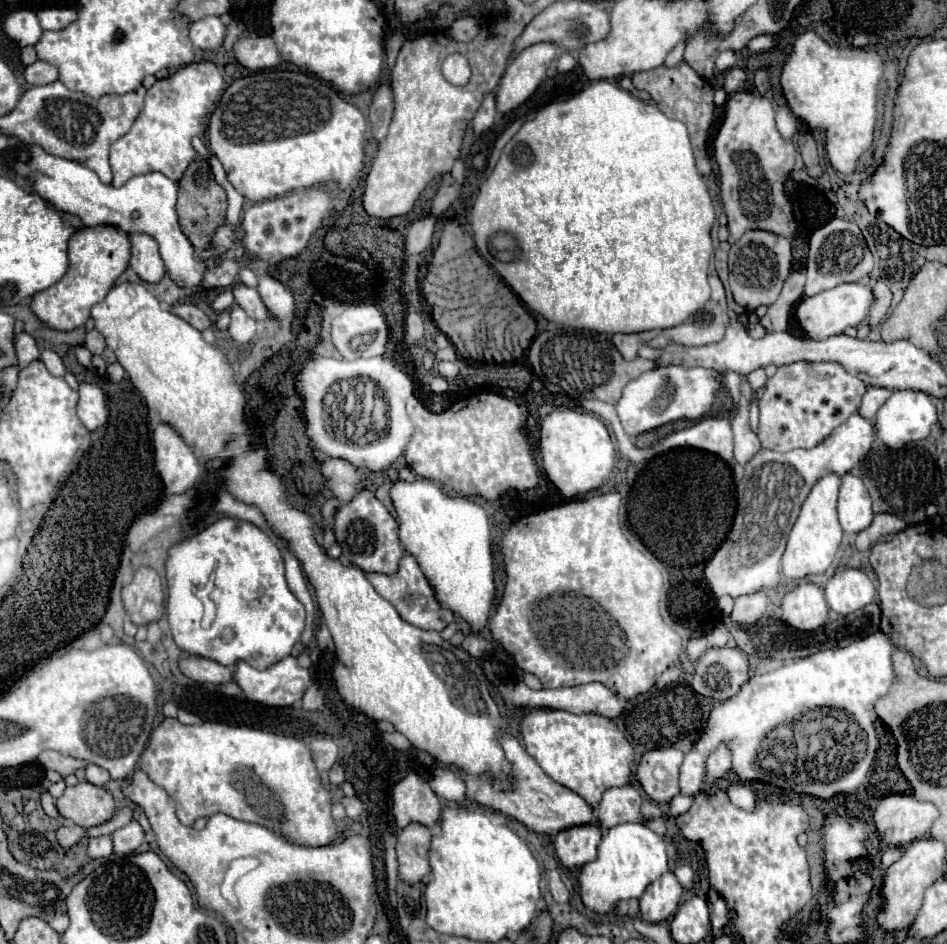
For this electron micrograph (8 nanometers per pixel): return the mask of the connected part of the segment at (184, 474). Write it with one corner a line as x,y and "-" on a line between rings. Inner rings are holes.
160,422
152,434
156,448
156,470
160,472
168,494
190,490
200,476
200,458
170,424

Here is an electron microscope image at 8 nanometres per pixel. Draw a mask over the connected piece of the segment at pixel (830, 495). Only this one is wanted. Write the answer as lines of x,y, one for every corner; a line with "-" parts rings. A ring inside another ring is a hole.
824,476
808,494
802,504
800,516
788,536
786,550
782,556
782,574
786,578
804,578
808,574
822,574
834,560
841,548
842,528
838,524
838,486
840,476

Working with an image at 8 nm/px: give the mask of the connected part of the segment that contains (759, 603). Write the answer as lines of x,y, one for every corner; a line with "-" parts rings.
758,590
748,596
738,596
730,618
736,624
744,624
744,628
748,628
748,624
756,624
756,620
760,620
760,616
766,610
766,604
768,604
768,596
764,590

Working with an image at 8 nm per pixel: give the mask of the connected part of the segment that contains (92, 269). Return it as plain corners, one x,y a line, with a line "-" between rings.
112,226
84,228
68,240
68,270
54,286
30,298
30,310
48,328
70,332
84,326
90,318
90,308
104,300
116,278
128,266
128,234

